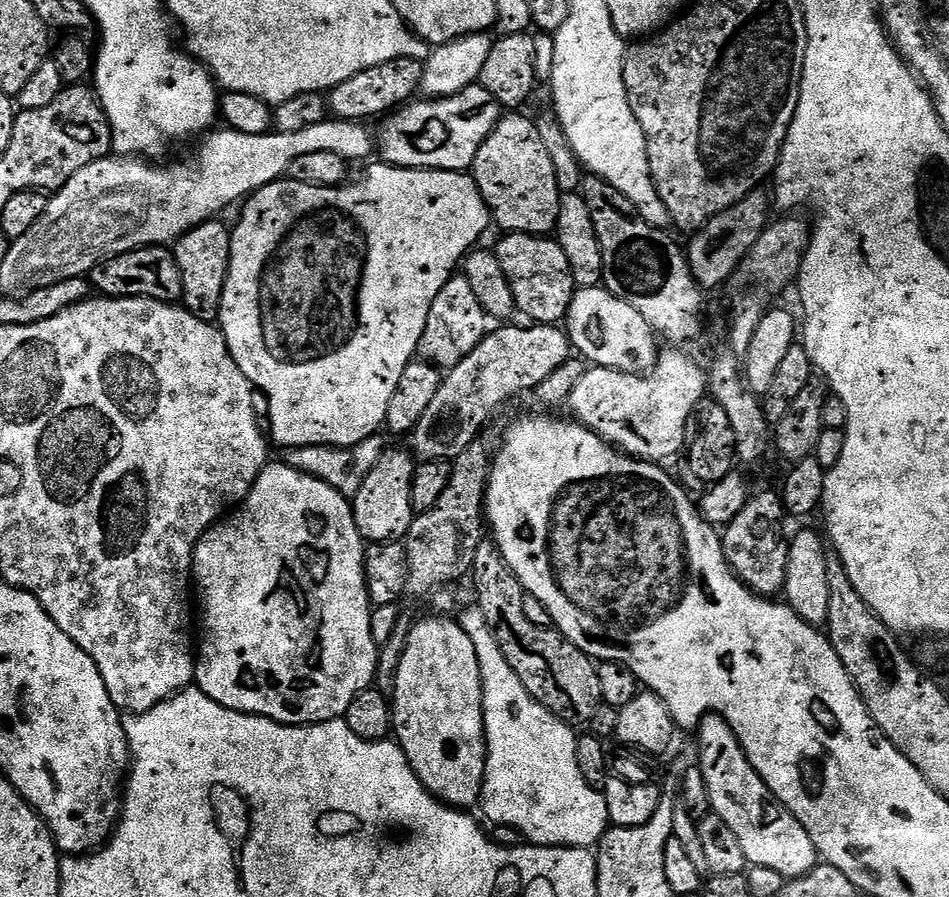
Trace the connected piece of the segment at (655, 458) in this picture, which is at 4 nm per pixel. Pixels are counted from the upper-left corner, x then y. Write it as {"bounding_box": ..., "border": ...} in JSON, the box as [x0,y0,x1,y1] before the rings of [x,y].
{"bounding_box":[566,350,708,462],"border":[[[684,350],[661,351],[656,358],[656,366],[650,372],[643,374],[638,372],[619,372],[609,368],[589,367],[582,374],[582,379],[578,386],[570,394],[566,405],[567,411],[572,412],[579,423],[589,428],[592,432],[607,440],[613,448],[619,448],[621,452],[628,456],[635,456],[641,460],[651,460],[653,462],[665,462],[671,456],[676,456],[685,451],[684,431],[688,425],[688,419],[692,416],[694,406],[705,399],[708,388],[708,377],[705,369],[700,369],[700,364],[696,360],[691,360]]]}

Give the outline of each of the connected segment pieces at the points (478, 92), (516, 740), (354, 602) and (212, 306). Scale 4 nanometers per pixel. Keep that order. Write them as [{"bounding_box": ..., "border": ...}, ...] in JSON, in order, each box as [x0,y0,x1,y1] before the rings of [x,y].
[{"bounding_box":[378,86,502,172],"border":[[[479,86],[462,90],[457,96],[417,99],[391,113],[383,121],[385,124],[380,136],[378,132],[379,159],[393,168],[468,172],[482,142],[486,142],[501,115],[502,105],[494,98],[494,94]]]},{"bounding_box":[458,610,610,848],"border":[[[478,610],[468,612],[464,617],[459,617],[458,622],[466,630],[466,634],[470,634],[470,642],[474,642],[474,651],[478,654],[478,666],[482,674],[482,694],[484,702],[482,705],[482,740],[488,745],[488,757],[486,758],[486,768],[484,770],[484,785],[480,791],[479,807],[484,807],[483,819],[489,820],[489,825],[504,825],[506,827],[514,827],[524,835],[525,841],[529,845],[539,846],[542,848],[592,848],[599,845],[600,840],[604,837],[604,833],[610,827],[608,811],[606,810],[606,802],[604,801],[603,791],[597,790],[589,786],[586,778],[582,778],[582,774],[578,770],[578,754],[576,753],[577,733],[573,731],[569,725],[563,720],[553,716],[552,713],[540,705],[533,696],[526,690],[526,686],[522,686],[522,678],[518,678],[518,674],[514,674],[514,670],[510,666],[510,662],[506,662],[506,654],[502,654],[502,650],[496,645],[496,640],[492,636],[492,631],[488,628],[486,618]]]},{"bounding_box":[192,462,378,726],"border":[[[269,462],[265,464],[264,468],[258,474],[254,486],[248,492],[248,497],[242,501],[232,515],[213,524],[212,527],[200,537],[200,540],[196,544],[196,550],[192,554],[192,580],[194,581],[195,587],[196,584],[200,587],[200,612],[198,608],[198,628],[200,624],[200,636],[198,632],[198,651],[195,653],[195,687],[199,688],[201,692],[206,693],[214,702],[218,702],[230,710],[234,710],[235,712],[249,712],[252,716],[265,716],[271,720],[276,720],[280,724],[295,724],[297,726],[303,726],[305,724],[325,724],[331,720],[343,718],[346,714],[346,710],[350,710],[350,702],[354,702],[354,698],[358,698],[358,694],[375,681],[378,655],[378,645],[371,636],[371,616],[374,605],[372,601],[368,599],[366,578],[364,577],[364,549],[366,547],[366,541],[356,528],[356,523],[352,517],[352,505],[349,497],[345,496],[343,492],[334,490],[334,486],[330,486],[318,478],[307,476],[306,473],[300,472],[296,468],[288,467],[287,463],[280,462],[280,464],[275,464],[275,462]]]},{"bounding_box":[174,218,232,322],"border":[[[209,218],[197,228],[191,228],[174,244],[178,270],[182,274],[183,307],[190,314],[209,322],[215,321],[220,315],[220,303],[230,270],[232,234],[229,225],[224,225],[222,221],[220,218]]]}]

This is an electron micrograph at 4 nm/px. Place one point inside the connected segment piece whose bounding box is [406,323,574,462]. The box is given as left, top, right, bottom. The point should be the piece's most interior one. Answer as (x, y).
(509, 361)

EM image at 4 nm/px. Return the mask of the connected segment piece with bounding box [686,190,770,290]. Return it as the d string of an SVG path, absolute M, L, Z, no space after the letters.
M764 190L754 191L733 208L727 208L691 233L692 241L689 242L688 248L686 244L686 259L691 275L701 289L718 288L739 271L746 254L750 254L754 242L758 242L758 238L770 223L768 204L770 208L769 193L767 196Z

